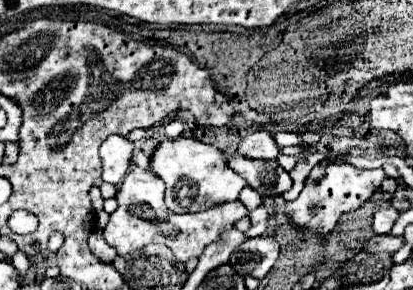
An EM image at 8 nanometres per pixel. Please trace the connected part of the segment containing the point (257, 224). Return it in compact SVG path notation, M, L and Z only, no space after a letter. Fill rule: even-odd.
M261 205L257 207L253 213L249 213L249 219L251 219L251 227L247 229L245 237L251 239L251 237L259 237L265 233L267 229L267 209Z

